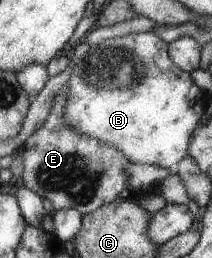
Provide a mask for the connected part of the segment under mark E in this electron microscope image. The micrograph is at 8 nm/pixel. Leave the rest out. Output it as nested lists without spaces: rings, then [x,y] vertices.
[[[66,84],[56,94],[47,120],[22,146],[24,172],[21,184],[50,200],[55,211],[72,207],[84,216],[115,201],[118,194],[127,188],[125,168],[130,162],[117,147],[78,134],[63,122],[68,93]]]

